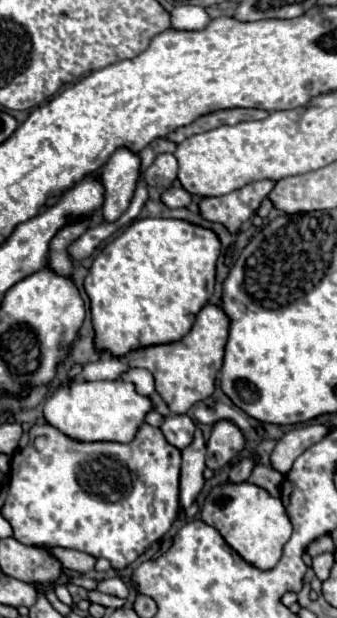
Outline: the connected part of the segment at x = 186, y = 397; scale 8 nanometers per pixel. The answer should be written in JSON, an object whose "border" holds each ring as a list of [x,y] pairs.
{"border":[[[205,305],[191,331],[177,343],[139,349],[127,355],[129,367],[145,367],[155,377],[157,393],[167,401],[173,415],[183,415],[193,403],[207,399],[215,391],[215,377],[223,363],[223,351],[229,337],[229,317],[221,305]]]}

